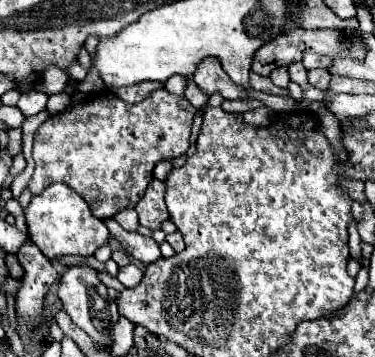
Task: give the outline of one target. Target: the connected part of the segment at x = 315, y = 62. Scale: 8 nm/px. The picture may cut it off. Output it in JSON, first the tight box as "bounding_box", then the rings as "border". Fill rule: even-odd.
{"bounding_box":[301,53,331,69],"border":[[[305,53],[301,61],[307,69],[319,69],[319,67],[329,67],[331,65],[331,59],[327,55],[317,55],[317,53]]]}

